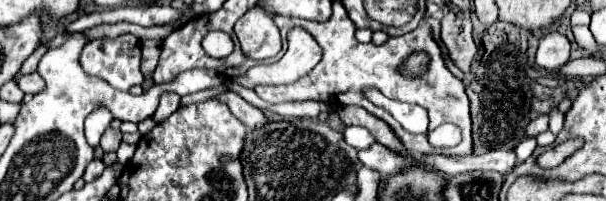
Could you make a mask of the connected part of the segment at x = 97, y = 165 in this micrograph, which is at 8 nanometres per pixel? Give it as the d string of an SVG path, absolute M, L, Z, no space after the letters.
M93 159L93 161L87 165L83 179L85 179L87 183L91 183L91 181L95 181L95 177L99 177L99 175L103 173L103 169L105 169L105 163L103 163L101 159Z

